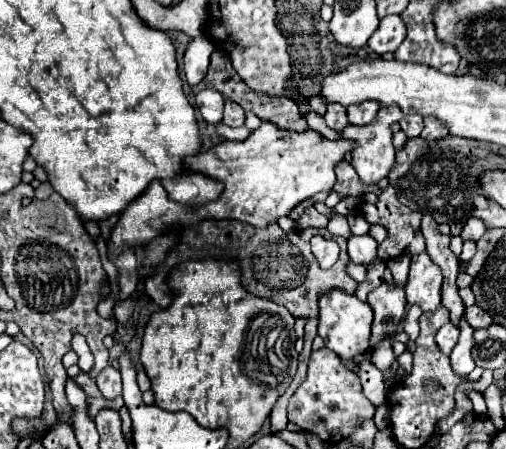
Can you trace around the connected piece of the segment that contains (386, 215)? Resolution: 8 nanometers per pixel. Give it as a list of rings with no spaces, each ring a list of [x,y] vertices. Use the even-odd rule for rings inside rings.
[[[386,186],[380,192],[378,202],[364,202],[360,204],[360,210],[368,224],[380,224],[388,232],[386,240],[378,246],[378,258],[386,262],[402,256],[414,238],[414,228],[410,226],[412,210],[398,202],[394,188]]]

